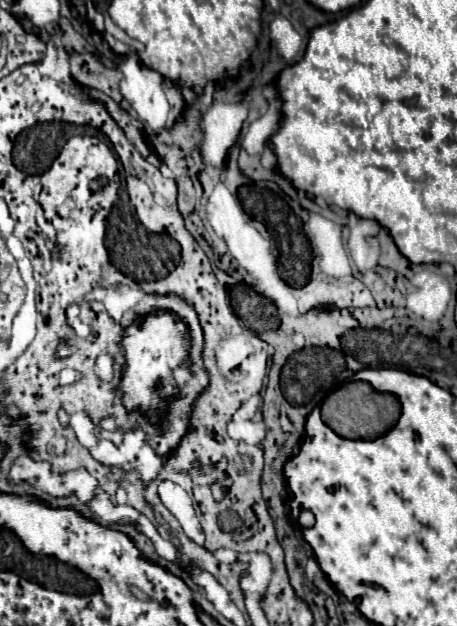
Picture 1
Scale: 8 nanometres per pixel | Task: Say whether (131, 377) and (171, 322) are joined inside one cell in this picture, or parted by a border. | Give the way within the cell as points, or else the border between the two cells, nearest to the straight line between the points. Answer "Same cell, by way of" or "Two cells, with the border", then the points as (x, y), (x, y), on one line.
Same cell, by way of (136, 352)

